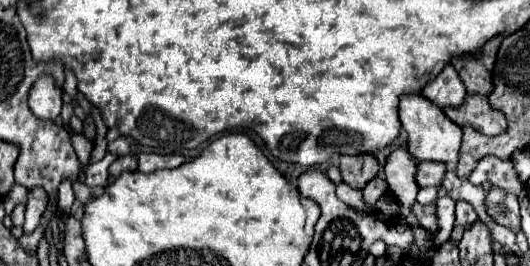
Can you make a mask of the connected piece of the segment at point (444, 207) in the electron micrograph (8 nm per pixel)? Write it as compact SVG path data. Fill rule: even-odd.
M450 196L438 198L438 224L440 224L440 232L432 234L432 240L436 246L442 246L452 232L452 198Z

